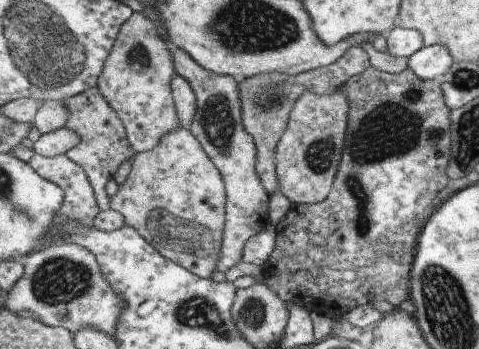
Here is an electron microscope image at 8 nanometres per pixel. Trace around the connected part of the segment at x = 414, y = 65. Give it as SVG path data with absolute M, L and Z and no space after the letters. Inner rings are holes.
M439 45L422 46L409 57L409 69L421 80L430 80L440 76L452 65L450 54Z

